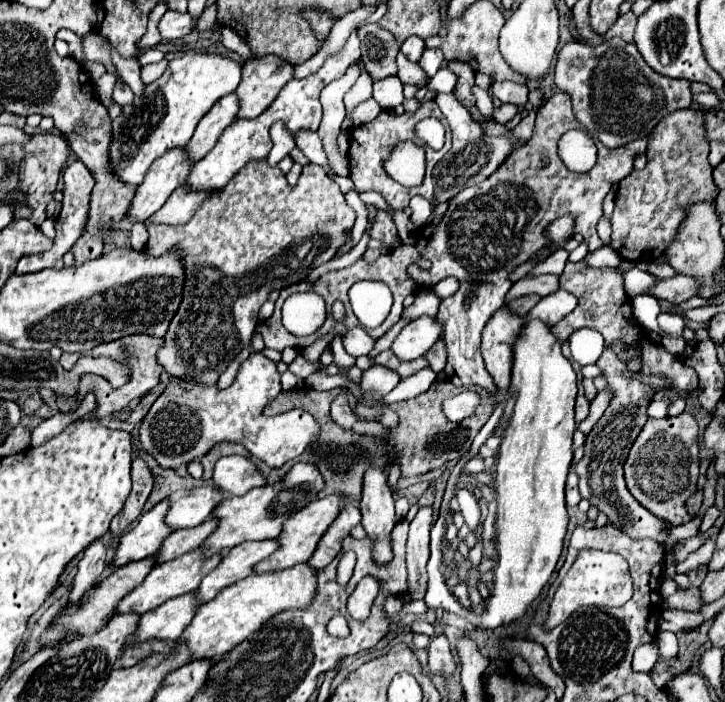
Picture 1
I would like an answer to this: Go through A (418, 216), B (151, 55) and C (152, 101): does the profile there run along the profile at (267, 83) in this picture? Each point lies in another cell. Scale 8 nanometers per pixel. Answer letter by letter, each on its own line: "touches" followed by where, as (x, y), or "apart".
A: apart
B: apart
C: touches (240, 78)

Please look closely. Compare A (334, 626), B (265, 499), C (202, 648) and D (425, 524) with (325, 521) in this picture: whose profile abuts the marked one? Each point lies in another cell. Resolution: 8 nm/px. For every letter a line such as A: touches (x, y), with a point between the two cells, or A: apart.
A: apart
B: touches (295, 512)
C: touches (282, 568)
D: apart

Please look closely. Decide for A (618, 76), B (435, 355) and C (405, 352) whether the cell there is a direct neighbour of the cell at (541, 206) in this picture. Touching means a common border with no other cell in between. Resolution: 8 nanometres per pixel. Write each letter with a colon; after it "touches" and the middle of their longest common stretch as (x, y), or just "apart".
A: touches (572, 108)
B: touches (446, 353)
C: touches (440, 327)

